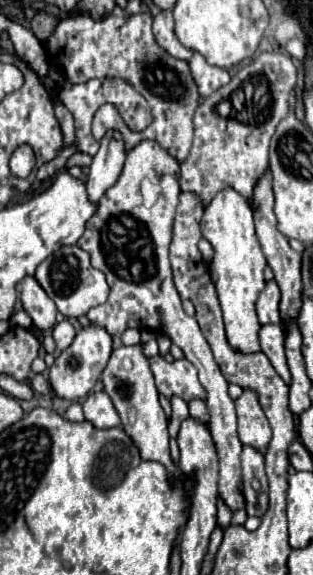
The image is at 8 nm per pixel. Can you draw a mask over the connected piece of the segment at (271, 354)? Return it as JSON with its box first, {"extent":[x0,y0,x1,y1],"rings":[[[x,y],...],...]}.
{"extent":[259,324,291,384],"rings":[[[265,324],[259,330],[259,342],[261,342],[261,352],[271,360],[277,374],[289,384],[291,374],[289,374],[289,368],[287,368],[281,334],[283,334],[283,330],[281,330],[279,324]]]}

